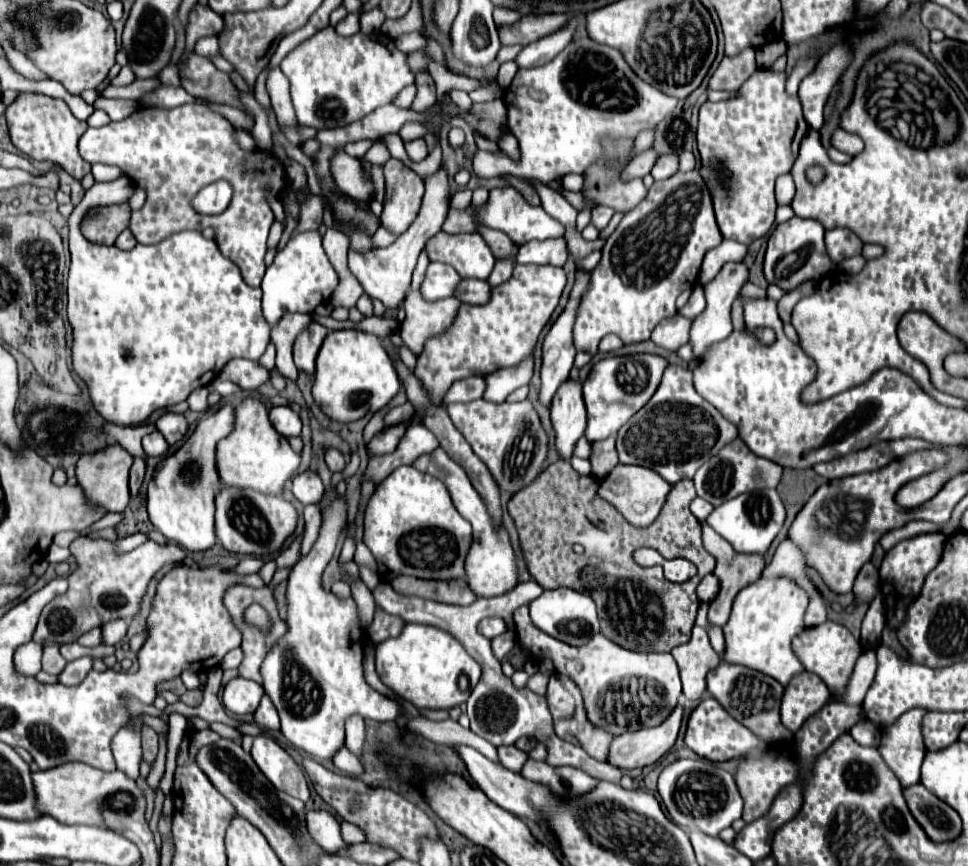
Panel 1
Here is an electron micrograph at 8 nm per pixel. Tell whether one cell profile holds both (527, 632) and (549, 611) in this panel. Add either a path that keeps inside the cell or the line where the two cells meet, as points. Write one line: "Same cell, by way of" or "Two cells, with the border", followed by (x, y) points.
Two cells, with the border (528, 605), (530, 618), (536, 628), (570, 646), (586, 645), (599, 633)

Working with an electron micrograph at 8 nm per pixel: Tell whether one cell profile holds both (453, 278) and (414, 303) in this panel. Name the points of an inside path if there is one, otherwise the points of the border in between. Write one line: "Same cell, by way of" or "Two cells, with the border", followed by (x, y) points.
Two cells, with the border (429, 263), (424, 268), (423, 284), (419, 287), (422, 296), (427, 301), (441, 301), (441, 299), (453, 297)

